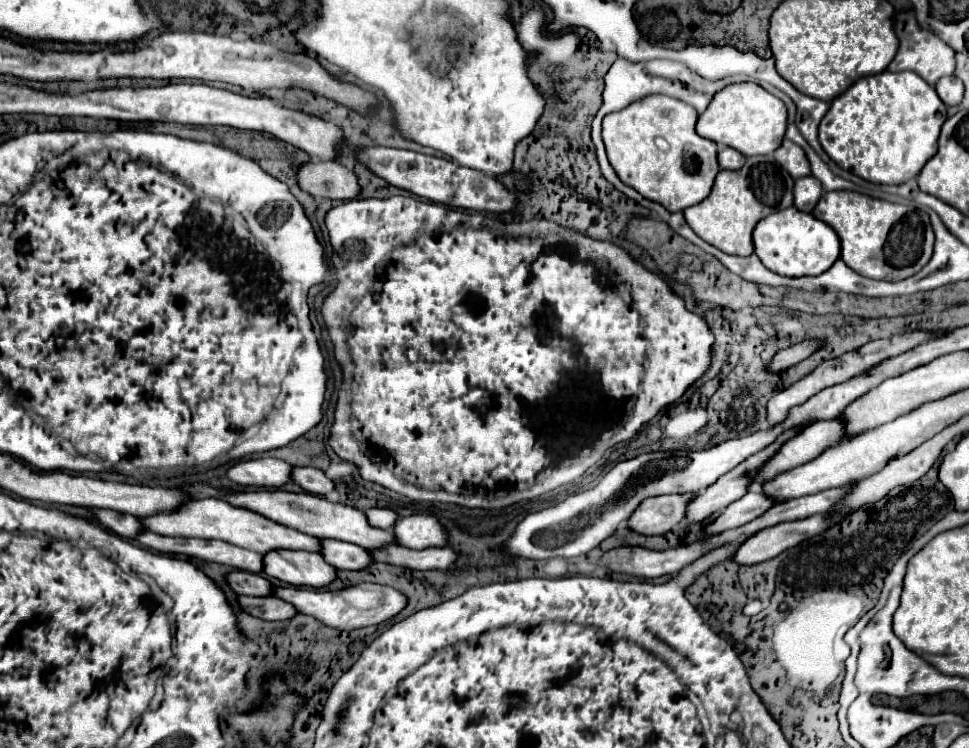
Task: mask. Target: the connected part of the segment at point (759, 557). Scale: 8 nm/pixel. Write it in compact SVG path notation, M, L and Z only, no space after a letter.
M808 516L804 520L792 520L792 522L780 522L776 526L764 528L750 536L734 554L734 562L742 566L752 566L764 560L770 560L778 556L780 552L792 548L794 544L800 544L802 540L816 536L818 532L824 532L826 528L838 524L842 518L826 518L822 516Z

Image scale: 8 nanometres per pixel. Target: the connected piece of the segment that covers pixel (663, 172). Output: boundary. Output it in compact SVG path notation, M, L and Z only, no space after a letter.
M662 94L646 96L614 114L608 114L602 120L602 140L620 180L636 188L644 198L662 204L668 212L682 212L694 204L700 204L710 194L714 178L720 172L720 164L716 142L696 134L696 120L698 114L690 104Z

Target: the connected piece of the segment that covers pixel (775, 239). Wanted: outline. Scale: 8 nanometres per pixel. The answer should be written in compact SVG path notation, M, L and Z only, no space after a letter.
M786 208L772 212L764 220L760 220L754 228L754 254L780 276L818 276L826 272L840 258L840 238L832 226L814 218L808 212L800 212L798 208Z

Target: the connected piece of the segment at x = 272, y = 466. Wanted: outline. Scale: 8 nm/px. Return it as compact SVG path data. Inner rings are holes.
M256 458L234 464L228 476L240 486L280 488L292 480L292 466L278 458Z

